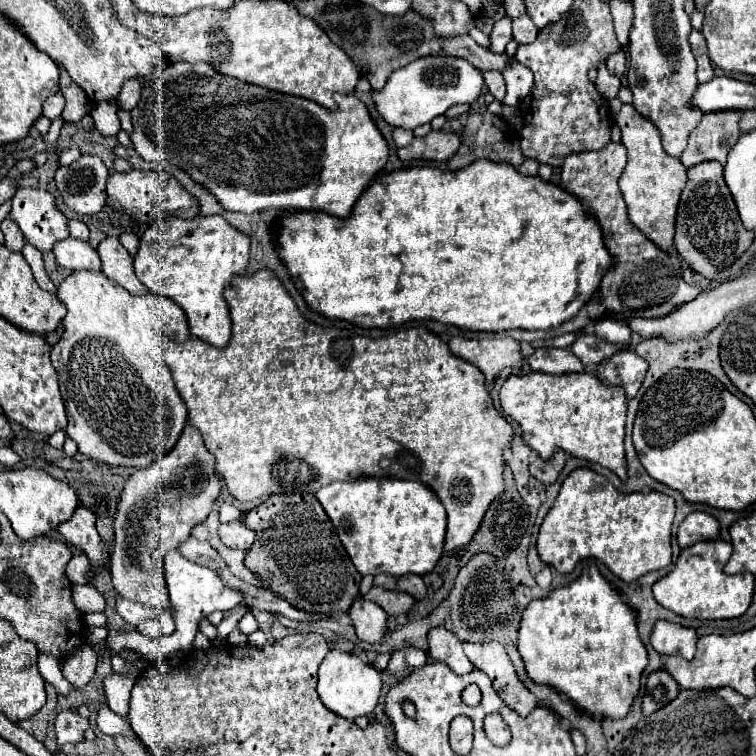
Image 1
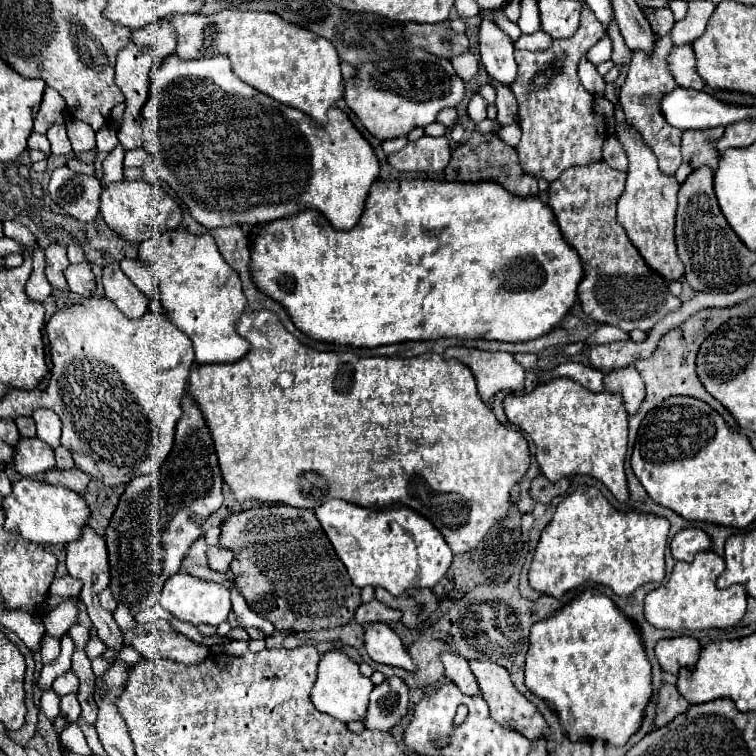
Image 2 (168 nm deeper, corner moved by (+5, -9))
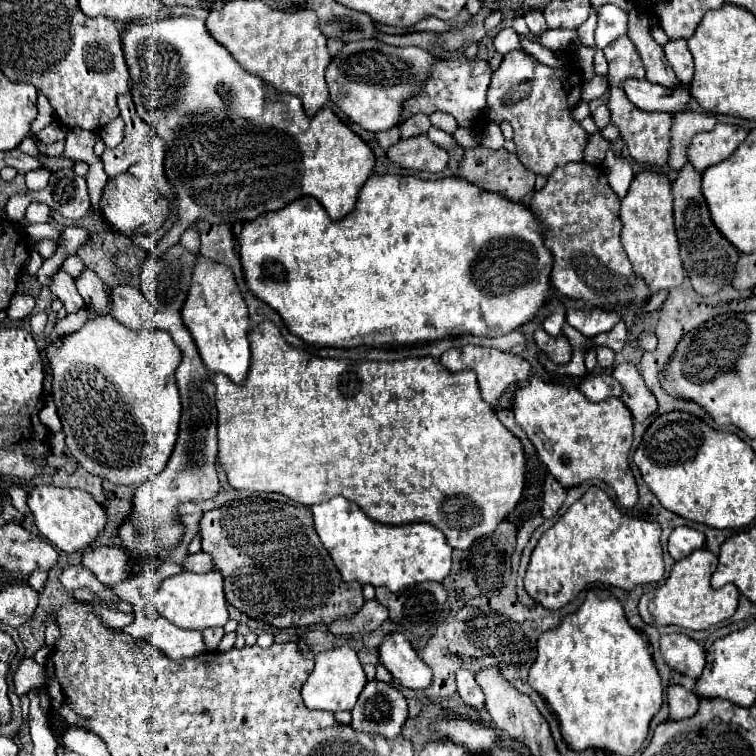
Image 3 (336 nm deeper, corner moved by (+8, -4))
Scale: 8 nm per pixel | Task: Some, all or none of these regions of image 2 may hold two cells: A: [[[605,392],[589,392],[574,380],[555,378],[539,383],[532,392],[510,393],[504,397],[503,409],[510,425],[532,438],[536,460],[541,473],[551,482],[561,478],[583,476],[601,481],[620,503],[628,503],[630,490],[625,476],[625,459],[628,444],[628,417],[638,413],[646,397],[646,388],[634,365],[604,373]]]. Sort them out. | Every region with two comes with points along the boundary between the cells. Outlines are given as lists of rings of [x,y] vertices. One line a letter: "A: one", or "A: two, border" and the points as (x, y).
A: two, border (606, 391), (618, 393), (622, 397), (622, 402), (628, 416)

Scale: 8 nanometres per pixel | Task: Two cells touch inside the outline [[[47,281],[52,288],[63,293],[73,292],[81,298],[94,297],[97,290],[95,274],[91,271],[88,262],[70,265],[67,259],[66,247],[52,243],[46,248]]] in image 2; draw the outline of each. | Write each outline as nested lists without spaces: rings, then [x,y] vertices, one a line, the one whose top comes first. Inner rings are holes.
[[[52,243],[44,252],[46,257],[45,274],[47,281],[52,288],[56,288],[63,293],[69,293],[70,288],[64,276],[65,269],[70,266],[70,262],[67,259],[66,247]]]
[[[80,262],[73,264],[65,269],[64,276],[70,292],[79,294],[81,298],[87,299],[94,297],[95,290],[97,290],[97,282],[95,274],[91,271],[91,265],[88,262]]]

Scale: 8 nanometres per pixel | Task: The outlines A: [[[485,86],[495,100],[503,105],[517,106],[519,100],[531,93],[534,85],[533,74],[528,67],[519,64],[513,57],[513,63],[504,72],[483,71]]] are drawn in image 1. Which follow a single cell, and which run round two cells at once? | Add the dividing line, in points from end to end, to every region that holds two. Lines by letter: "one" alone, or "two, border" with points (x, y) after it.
A: two, border (502, 73), (505, 94), (501, 101)

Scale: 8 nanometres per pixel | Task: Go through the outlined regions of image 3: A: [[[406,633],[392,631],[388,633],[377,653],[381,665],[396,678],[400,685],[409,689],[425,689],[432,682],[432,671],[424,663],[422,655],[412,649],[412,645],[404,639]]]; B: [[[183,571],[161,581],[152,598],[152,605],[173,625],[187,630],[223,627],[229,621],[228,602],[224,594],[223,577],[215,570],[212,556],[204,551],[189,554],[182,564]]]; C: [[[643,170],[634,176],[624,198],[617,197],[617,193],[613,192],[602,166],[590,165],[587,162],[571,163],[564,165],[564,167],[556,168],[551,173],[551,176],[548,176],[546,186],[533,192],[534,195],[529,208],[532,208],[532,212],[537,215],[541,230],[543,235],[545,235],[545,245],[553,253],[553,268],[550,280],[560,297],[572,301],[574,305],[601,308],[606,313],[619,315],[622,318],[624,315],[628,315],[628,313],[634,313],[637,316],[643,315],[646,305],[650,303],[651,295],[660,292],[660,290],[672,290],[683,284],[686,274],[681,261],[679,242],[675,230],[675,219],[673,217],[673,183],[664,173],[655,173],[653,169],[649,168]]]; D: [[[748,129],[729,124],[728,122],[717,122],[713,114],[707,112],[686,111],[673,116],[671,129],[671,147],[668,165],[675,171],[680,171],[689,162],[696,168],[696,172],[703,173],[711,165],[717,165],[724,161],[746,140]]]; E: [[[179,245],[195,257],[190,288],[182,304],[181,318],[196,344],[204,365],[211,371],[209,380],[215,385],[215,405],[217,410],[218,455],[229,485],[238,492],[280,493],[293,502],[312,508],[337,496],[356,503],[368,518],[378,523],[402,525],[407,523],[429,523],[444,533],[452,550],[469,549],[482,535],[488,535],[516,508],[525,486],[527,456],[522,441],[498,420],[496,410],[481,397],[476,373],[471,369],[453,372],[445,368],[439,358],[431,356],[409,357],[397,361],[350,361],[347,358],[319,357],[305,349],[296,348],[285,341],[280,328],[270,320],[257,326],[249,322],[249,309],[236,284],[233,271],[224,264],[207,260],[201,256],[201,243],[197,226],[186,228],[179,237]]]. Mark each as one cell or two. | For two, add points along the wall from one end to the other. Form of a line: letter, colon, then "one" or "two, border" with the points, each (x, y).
A: one
B: two, border (184, 570), (192, 570), (199, 573), (215, 570)
C: two, border (621, 198), (618, 212), (621, 245), (633, 269), (645, 281), (652, 294)
D: two, border (717, 122), (710, 130), (700, 131), (691, 139), (686, 151), (689, 161)
E: two, border (252, 327), (247, 332), (250, 361), (245, 379), (240, 383), (221, 372), (211, 374)

